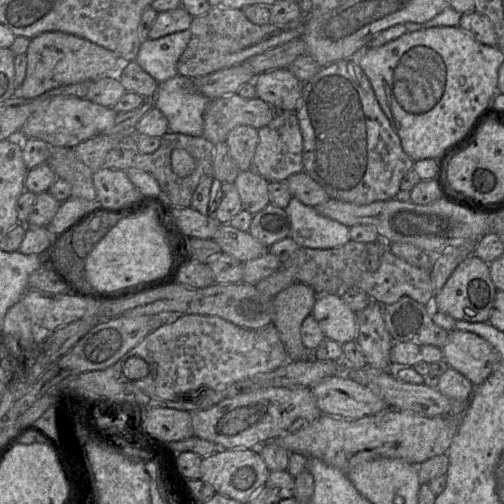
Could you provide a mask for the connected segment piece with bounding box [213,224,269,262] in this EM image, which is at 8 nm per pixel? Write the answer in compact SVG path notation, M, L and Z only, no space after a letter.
M229 224L220 225L213 240L221 247L222 252L233 256L240 262L257 259L266 254L269 248L249 232L243 232Z

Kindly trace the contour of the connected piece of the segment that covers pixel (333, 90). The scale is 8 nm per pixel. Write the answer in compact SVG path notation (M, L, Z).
M356 58L342 59L325 67L321 67L317 74L315 74L309 81L303 83L302 94L295 113L303 137L303 171L318 183L327 192L331 199L356 205L366 205L375 201L385 201L395 198L396 194L401 190L400 183L402 178L413 168L414 161L403 150L399 136L380 107L371 83L357 63Z

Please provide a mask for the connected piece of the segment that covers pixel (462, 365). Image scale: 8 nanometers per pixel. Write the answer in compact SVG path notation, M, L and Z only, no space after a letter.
M449 331L441 349L449 367L464 375L474 386L483 383L500 364L499 353L472 332Z

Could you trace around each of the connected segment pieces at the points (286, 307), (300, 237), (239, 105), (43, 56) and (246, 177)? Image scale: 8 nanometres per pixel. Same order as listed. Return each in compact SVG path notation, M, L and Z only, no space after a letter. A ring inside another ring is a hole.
M295 282L273 298L273 325L279 332L288 360L311 357L302 343L300 329L304 319L312 313L317 297L310 286Z
M292 197L285 211L290 220L291 237L300 247L330 249L350 241L347 226L321 215L315 207Z
M238 93L211 99L203 115L203 137L214 145L226 141L228 133L236 126L247 125L257 130L269 124L276 111L262 99L245 99Z
M58 31L43 32L30 39L26 56L26 76L17 93L25 99L35 98L60 86L94 81L115 74L122 65L114 52L89 40Z
M252 168L240 171L234 182L242 203L242 209L254 215L269 203L269 182L258 175Z

